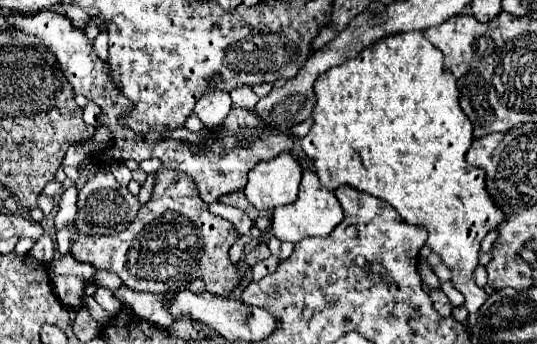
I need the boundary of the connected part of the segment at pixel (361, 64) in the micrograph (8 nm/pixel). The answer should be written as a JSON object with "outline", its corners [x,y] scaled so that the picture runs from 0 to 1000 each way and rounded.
{"outline":[[[767,90],[767,96],[745,96],[745,102],[730,102],[730,108],[719,108],[719,113],[708,113],[708,125],[696,125],[693,137],[678,142],[667,166],[659,172],[648,172],[641,189],[629,189],[629,195],[618,195],[607,218],[600,218],[592,235],[588,235],[588,311],[585,311],[585,363],[577,375],[577,387],[559,410],[562,416],[562,433],[566,445],[585,468],[588,480],[588,509],[596,515],[596,532],[615,549],[615,555],[626,555],[633,538],[652,538],[667,555],[678,555],[685,567],[696,567],[711,584],[719,584],[723,596],[730,596],[745,631],[756,642],[756,648],[767,648],[767,654],[790,654],[793,672],[797,672],[797,695],[793,695],[793,712],[819,741],[823,765],[842,788],[842,805],[838,805],[838,823],[868,863],[868,892],[875,910],[886,910],[901,875],[909,869],[905,846],[898,834],[890,834],[883,823],[883,782],[890,770],[890,735],[894,735],[894,701],[905,689],[905,677],[912,666],[924,666],[935,642],[939,642],[939,619],[931,602],[920,596],[912,561],[905,555],[905,509],[898,491],[890,485],[879,485],[872,468],[868,468],[868,439],[879,416],[879,358],[875,346],[864,334],[864,323],[857,317],[853,305],[853,259],[849,259],[849,230],[842,212],[827,206],[823,201],[823,154],[804,137],[804,125],[797,125],[786,102],[786,90]]]}

